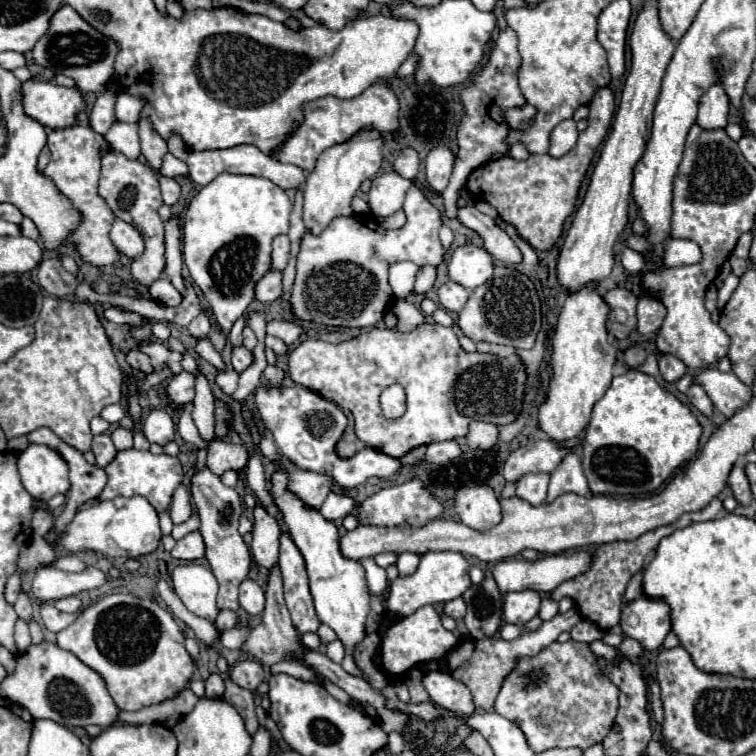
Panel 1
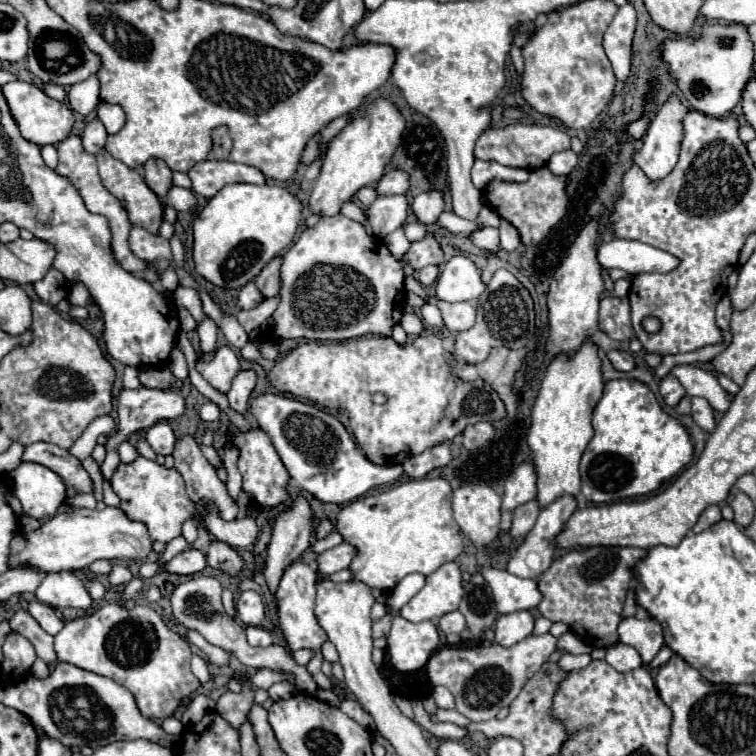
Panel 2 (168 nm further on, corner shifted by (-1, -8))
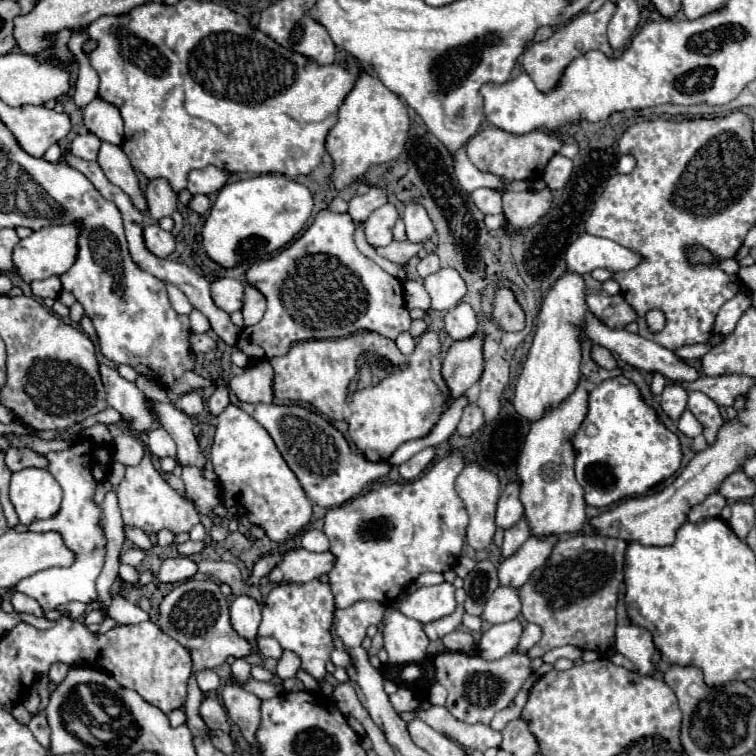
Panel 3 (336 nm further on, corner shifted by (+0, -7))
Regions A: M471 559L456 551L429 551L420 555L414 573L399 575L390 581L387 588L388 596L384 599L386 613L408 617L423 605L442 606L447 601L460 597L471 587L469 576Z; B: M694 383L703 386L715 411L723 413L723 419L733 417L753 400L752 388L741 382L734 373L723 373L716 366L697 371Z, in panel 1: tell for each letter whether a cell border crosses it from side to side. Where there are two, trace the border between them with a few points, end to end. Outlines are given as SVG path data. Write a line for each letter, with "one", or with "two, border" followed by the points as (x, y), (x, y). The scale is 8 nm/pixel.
A: one
B: one

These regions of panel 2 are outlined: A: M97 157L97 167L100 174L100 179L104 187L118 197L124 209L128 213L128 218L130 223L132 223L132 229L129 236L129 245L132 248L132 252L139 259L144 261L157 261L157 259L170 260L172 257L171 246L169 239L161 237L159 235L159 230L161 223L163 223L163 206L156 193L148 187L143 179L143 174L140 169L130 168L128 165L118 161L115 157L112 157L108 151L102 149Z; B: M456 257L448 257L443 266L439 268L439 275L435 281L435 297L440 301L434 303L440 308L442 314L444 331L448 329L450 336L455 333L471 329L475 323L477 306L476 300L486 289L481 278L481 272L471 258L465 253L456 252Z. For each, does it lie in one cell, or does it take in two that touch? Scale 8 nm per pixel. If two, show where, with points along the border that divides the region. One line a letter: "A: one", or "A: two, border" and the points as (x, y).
A: two, border (133, 226), (141, 226), (150, 232), (158, 234)
B: two, border (440, 301), (472, 301), (475, 303)

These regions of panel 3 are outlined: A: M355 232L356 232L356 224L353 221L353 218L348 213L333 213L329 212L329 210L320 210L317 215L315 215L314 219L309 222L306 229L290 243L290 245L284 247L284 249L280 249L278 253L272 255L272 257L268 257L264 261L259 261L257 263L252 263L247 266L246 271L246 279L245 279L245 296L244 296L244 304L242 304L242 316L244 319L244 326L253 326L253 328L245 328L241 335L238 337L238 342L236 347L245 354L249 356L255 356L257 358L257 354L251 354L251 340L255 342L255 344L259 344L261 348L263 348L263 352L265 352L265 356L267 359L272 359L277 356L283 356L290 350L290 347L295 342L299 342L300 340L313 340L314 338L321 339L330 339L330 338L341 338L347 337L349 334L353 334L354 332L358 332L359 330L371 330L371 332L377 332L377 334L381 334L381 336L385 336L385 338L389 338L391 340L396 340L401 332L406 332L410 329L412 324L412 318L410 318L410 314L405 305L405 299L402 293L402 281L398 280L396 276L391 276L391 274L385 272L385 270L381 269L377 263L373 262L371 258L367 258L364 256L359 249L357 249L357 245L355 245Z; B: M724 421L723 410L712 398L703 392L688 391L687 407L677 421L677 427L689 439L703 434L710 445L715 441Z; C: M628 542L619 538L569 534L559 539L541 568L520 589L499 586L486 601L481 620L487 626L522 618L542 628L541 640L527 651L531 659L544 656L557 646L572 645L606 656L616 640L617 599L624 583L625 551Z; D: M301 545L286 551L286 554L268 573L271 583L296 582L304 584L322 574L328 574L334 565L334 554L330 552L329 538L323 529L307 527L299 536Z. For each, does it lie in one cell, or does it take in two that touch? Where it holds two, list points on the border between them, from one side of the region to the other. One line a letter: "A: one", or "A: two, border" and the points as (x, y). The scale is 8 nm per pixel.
A: two, border (245, 282), (252, 284), (265, 298), (266, 303), (263, 315), (253, 326)
B: two, border (686, 409), (698, 421), (702, 428), (702, 433)
C: two, border (519, 589), (521, 603), (521, 617)
D: two, border (300, 546), (311, 551), (327, 550)

